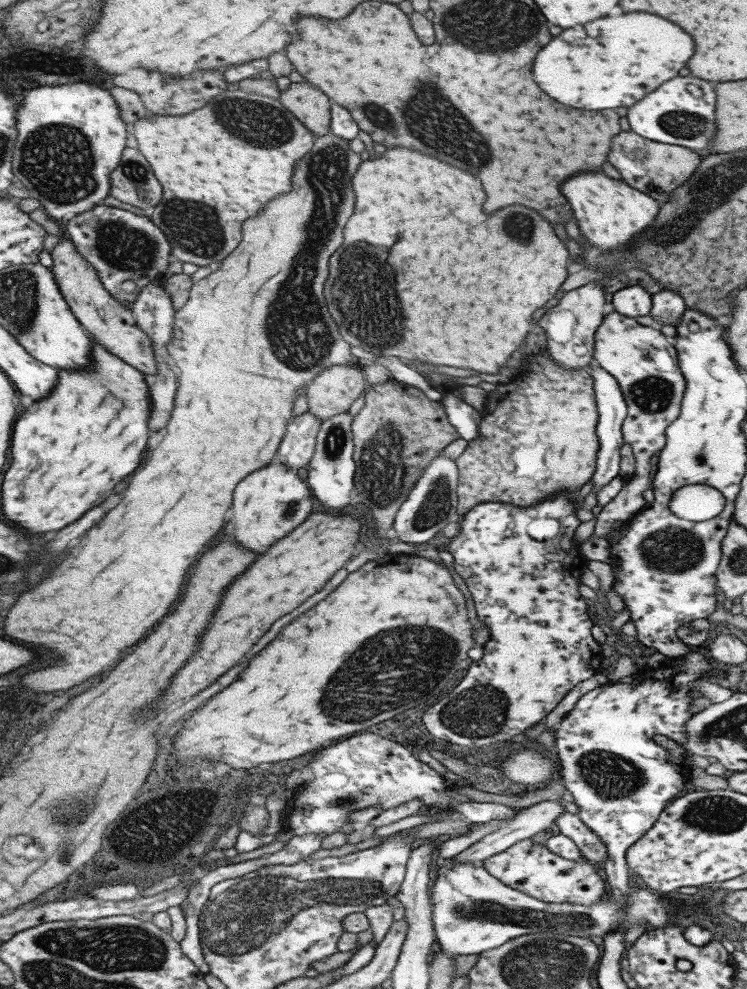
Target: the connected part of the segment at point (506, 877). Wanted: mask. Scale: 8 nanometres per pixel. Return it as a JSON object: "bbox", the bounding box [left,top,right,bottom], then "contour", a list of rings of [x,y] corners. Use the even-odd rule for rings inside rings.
{"bbox":[481,838,605,906],"contour":[[[531,838],[517,842],[490,858],[485,858],[481,866],[499,882],[541,902],[591,906],[601,898],[601,895],[605,895],[603,880],[595,873],[596,864],[585,860],[581,862],[566,860],[551,853],[543,844],[531,841]]]}

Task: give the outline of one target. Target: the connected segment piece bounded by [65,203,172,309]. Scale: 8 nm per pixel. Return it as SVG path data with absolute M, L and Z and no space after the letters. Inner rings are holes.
M99 203L99 205L97 204L92 209L73 216L65 230L74 243L73 246L76 248L76 251L95 267L105 291L109 292L109 295L127 309L132 307L131 304L135 300L135 297L139 295L139 290L142 290L153 279L160 278L169 262L172 261L169 248L170 244L167 242L165 234L153 222L149 222L149 218L118 207ZM125 280L131 280L135 284L136 290L129 294L123 292L121 284Z

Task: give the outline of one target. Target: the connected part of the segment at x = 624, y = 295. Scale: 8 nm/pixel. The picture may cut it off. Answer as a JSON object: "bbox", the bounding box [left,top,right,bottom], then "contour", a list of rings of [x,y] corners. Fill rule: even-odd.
{"bbox":[610,286,651,318],"contour":[[[629,286],[612,294],[610,309],[635,318],[645,316],[651,308],[651,296],[639,286]]]}

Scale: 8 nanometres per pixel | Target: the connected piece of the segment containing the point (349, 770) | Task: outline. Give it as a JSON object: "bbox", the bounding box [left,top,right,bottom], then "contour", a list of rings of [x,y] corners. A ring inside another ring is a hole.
{"bbox":[281,734,515,837],"contour":[[[359,734],[359,736],[347,738],[343,742],[337,742],[333,746],[326,746],[319,752],[314,752],[307,766],[313,774],[313,780],[300,786],[282,808],[285,818],[281,819],[281,829],[284,832],[291,828],[293,835],[321,833],[324,837],[333,832],[341,832],[342,826],[348,823],[346,816],[352,810],[365,807],[379,807],[380,810],[387,810],[411,799],[419,799],[422,802],[422,810],[425,812],[451,811],[455,813],[456,817],[463,817],[472,823],[511,818],[515,814],[515,810],[505,807],[505,805],[475,803],[456,797],[450,790],[450,781],[446,781],[446,778],[435,770],[428,768],[427,764],[415,759],[408,750],[399,746],[399,742],[389,742],[389,738],[379,738],[375,734]]]}

